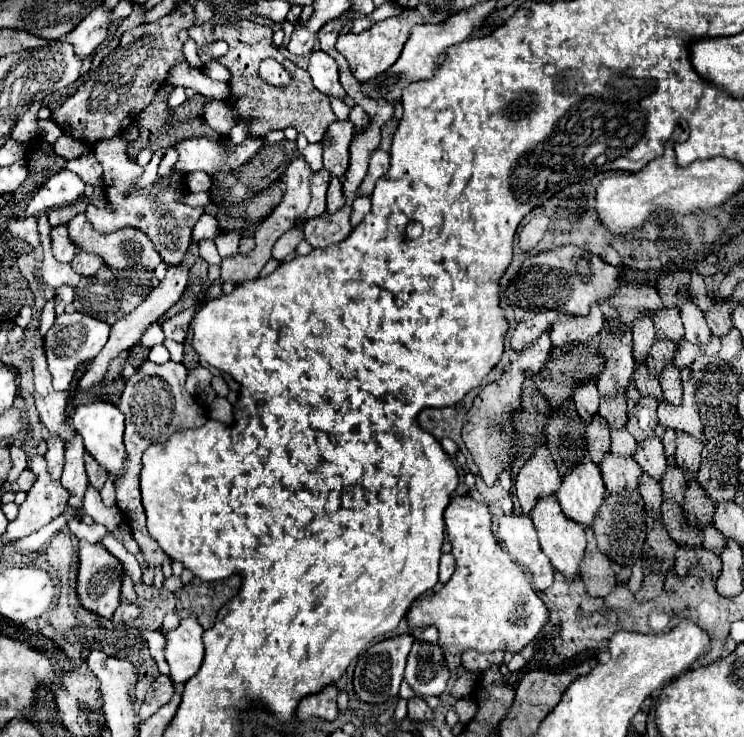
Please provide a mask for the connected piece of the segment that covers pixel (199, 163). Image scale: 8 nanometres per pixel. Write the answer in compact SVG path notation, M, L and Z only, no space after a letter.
M250 134L242 144L234 144L230 138L224 138L224 142L214 142L208 138L180 140L176 144L178 160L172 166L172 172L190 174L202 170L210 176L218 172L232 172L244 162L248 162L260 150L262 144L262 138Z

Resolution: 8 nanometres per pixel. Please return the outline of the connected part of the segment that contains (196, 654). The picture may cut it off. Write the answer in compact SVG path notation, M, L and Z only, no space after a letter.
M196 616L182 618L180 626L174 630L162 630L166 638L164 658L170 666L170 678L176 684L184 684L198 672L204 658L202 632L204 628Z

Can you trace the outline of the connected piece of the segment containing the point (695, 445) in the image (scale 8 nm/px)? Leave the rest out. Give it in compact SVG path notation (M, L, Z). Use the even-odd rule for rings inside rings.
M678 432L676 434L676 466L682 468L684 472L698 472L698 466L700 466L700 452L704 448L704 444L684 432Z

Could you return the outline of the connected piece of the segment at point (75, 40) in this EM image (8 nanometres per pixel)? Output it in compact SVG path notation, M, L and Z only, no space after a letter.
M98 6L94 12L90 12L90 16L86 16L78 28L74 28L74 32L68 32L62 40L72 44L74 54L80 58L90 56L104 40L108 34L108 18L112 12L108 12L106 8Z

